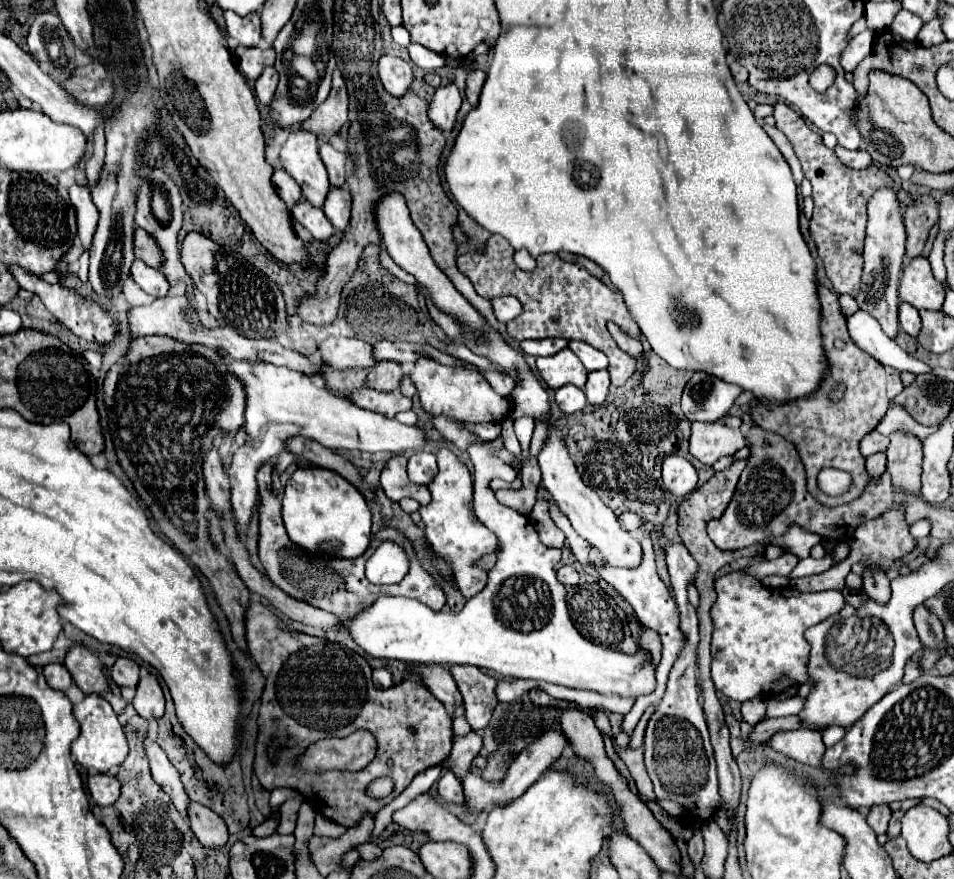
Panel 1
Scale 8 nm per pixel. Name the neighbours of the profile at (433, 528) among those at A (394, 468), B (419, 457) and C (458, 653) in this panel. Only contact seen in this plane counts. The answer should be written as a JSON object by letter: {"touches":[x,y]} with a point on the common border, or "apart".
{"A":{"touches":[430,495]},"B":{"touches":[437,469]},"C":{"touches":[480,520]}}

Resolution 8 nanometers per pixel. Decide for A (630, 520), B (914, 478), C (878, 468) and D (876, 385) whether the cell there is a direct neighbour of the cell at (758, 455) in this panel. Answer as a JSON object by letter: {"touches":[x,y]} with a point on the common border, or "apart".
{"A":"apart","B":{"touches":[891,483]},"C":{"touches":[878,476]},"D":{"touches":[805,471]}}

